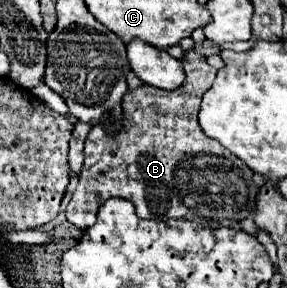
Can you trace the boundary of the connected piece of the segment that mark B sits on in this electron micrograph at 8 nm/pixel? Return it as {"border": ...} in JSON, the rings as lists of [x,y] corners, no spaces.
{"border":[[[194,48],[184,52],[180,60],[186,72],[186,80],[176,90],[160,90],[148,84],[142,84],[136,90],[128,90],[122,98],[122,126],[116,134],[110,134],[102,122],[92,126],[86,148],[84,164],[78,174],[78,188],[72,194],[72,200],[66,208],[66,218],[78,228],[86,230],[94,226],[96,212],[100,204],[108,198],[126,198],[136,206],[140,218],[184,218],[196,224],[218,224],[218,228],[240,228],[240,222],[248,218],[256,206],[258,186],[254,184],[254,172],[234,154],[230,154],[220,142],[208,138],[198,124],[198,110],[202,94],[214,84],[216,70],[206,62],[202,54]]]}

